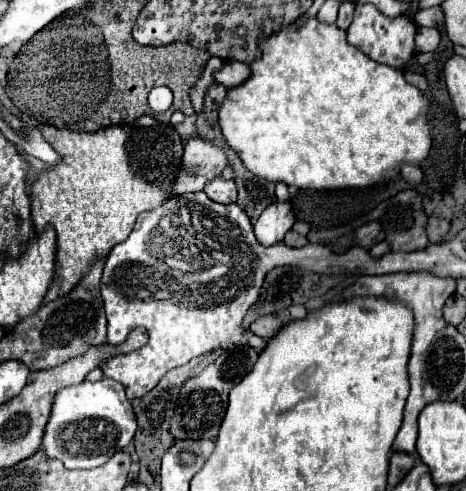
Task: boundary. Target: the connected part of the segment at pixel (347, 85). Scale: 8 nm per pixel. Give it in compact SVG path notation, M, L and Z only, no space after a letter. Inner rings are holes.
M310 17L300 27L296 23L290 23L282 27L278 33L266 37L260 43L262 57L254 59L250 63L250 77L238 85L232 87L226 95L226 99L220 105L220 129L226 139L226 143L236 151L236 155L242 159L244 167L252 171L258 177L270 179L270 181L284 181L286 185L296 185L300 189L346 189L346 187L368 187L374 183L380 183L384 179L390 179L396 175L400 163L422 163L426 159L426 153L430 151L430 127L428 127L428 99L410 83L406 83L400 69L394 69L390 65L374 63L370 57L362 55L356 47L352 47L346 41L346 31L340 31L334 23L322 23L316 17Z

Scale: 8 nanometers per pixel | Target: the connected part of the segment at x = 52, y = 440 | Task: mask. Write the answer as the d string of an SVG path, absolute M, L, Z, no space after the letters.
M100 379L94 383L82 381L78 385L64 387L54 395L52 411L44 427L42 451L48 459L60 459L68 469L94 469L106 463L106 459L110 459L110 455L114 455L116 451L122 451L132 441L134 433L136 433L136 419L122 385L112 379Z

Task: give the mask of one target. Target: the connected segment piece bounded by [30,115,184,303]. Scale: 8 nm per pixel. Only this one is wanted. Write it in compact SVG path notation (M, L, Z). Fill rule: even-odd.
M142 115L132 125L110 125L94 133L56 129L46 123L38 123L38 129L62 157L58 165L38 173L30 193L30 213L36 231L42 231L48 223L56 229L56 269L44 297L44 303L48 303L74 289L78 279L90 269L90 259L94 259L94 255L108 255L116 243L122 243L130 235L140 211L154 209L168 199L170 183L174 183L174 175L178 173L184 145L170 123L160 123L152 115Z

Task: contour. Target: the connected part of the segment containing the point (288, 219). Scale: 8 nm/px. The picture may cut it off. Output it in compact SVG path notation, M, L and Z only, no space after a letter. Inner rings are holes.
M274 201L262 211L258 221L254 223L256 239L262 245L274 245L284 239L284 235L292 229L294 221L296 217L292 213L290 201Z

